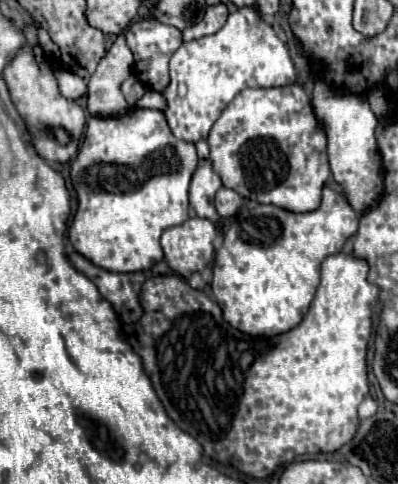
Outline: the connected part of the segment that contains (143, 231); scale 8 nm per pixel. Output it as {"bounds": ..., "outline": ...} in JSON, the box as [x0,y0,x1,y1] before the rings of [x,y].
{"bounds":[68,109,198,273],"outline":[[[130,109],[126,115],[120,117],[90,117],[88,125],[86,125],[86,135],[84,135],[84,143],[82,149],[78,153],[78,157],[72,163],[72,185],[78,193],[78,211],[74,215],[72,227],[68,231],[68,239],[74,245],[74,249],[78,253],[82,253],[86,259],[90,259],[94,265],[108,269],[108,271],[122,271],[122,273],[130,273],[130,271],[146,271],[150,269],[154,263],[162,261],[162,247],[160,247],[160,235],[164,229],[174,227],[174,225],[182,225],[188,219],[188,185],[192,179],[192,173],[196,171],[198,165],[198,155],[196,155],[196,147],[194,143],[176,139],[166,123],[166,117],[162,111],[156,109]]]}

